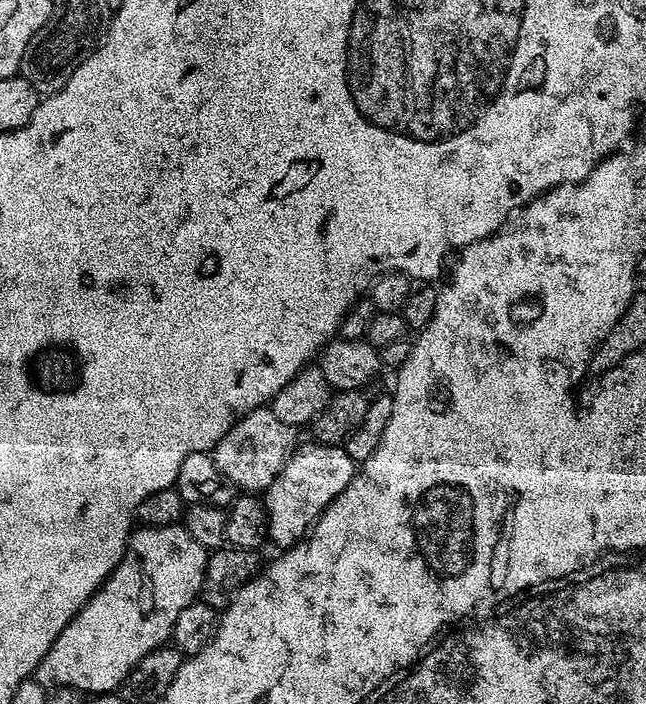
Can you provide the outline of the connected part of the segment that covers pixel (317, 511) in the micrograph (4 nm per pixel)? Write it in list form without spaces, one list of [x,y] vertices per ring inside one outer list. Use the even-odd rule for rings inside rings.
[[[301,443],[293,451],[262,496],[264,510],[268,514],[267,539],[273,540],[280,550],[293,548],[301,540],[330,502],[346,490],[358,471],[357,461],[352,460],[341,445],[307,443]]]

